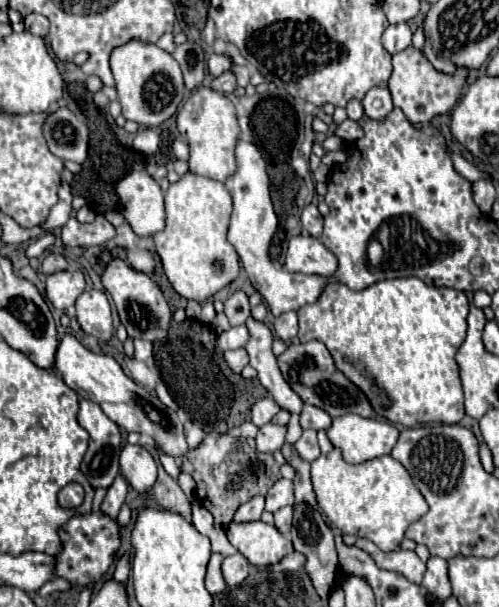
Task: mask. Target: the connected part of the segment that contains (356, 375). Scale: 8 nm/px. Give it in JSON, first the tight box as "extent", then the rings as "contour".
{"extent":[298,277,468,427],"contour":[[[418,277],[406,279],[384,279],[366,289],[352,291],[344,283],[326,283],[320,297],[300,307],[298,339],[322,341],[334,365],[366,395],[376,415],[400,423],[406,427],[426,423],[458,423],[464,417],[464,393],[460,381],[460,369],[454,359],[456,349],[466,337],[468,297],[462,291],[448,287],[428,287]]]}

